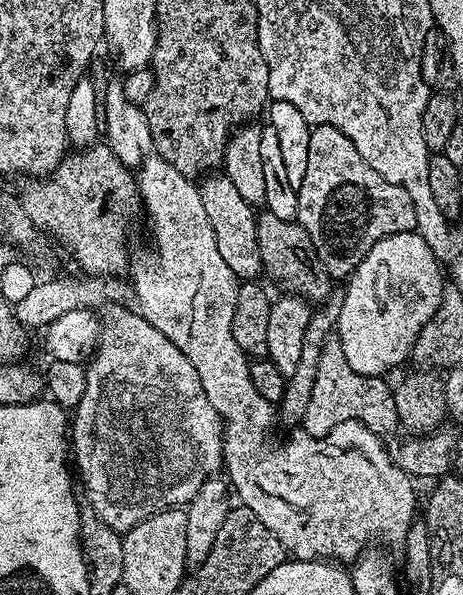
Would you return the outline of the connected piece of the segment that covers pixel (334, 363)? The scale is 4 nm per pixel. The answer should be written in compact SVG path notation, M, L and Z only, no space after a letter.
M338 336L327 338L325 348L321 348L321 360L317 363L317 380L313 384L313 400L309 400L309 412L305 412L301 423L302 429L315 438L324 438L337 424L359 422L362 426L368 426L380 438L390 439L390 434L394 430L398 431L400 425L392 387L386 386L383 381L382 377L373 374L353 372L353 368L349 368L349 360L345 360L345 348L341 348L341 340Z

